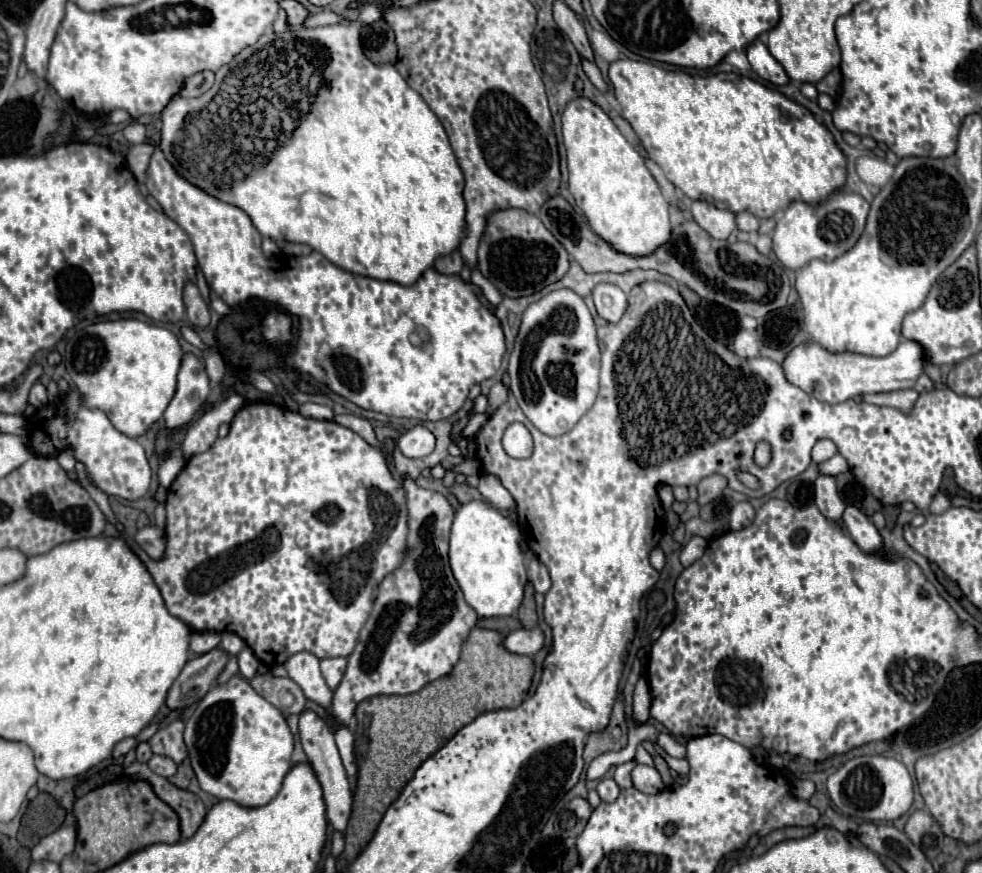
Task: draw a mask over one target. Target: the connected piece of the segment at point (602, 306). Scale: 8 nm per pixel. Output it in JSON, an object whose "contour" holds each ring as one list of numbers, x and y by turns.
{"contour":[[597,285,593,289,593,301,597,313,611,323,617,323,627,311,627,295,617,285]]}

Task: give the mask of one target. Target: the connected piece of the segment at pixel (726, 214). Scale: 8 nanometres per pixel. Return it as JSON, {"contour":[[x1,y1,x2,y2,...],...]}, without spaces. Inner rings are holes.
{"contour":[[693,201,693,219,715,239,727,239,735,231,735,215,731,211,721,211,705,201]]}

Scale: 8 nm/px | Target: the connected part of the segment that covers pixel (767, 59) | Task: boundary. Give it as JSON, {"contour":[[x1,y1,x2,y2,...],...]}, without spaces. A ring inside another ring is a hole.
{"contour":[[755,41,747,47,747,59,749,59,753,71,761,79,765,79,773,85,787,85,789,83,785,69,775,61,775,57,771,57,771,53,767,51,767,47,761,41]]}

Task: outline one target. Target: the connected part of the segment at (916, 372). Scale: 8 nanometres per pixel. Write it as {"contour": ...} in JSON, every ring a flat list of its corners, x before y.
{"contour":[[903,339,899,347,885,357,867,357,857,353,829,353,821,345,811,341,807,345,793,347,787,353,781,367,787,381,791,381,791,385,803,389,809,395,815,395,815,399,819,401,833,405,865,393,911,389,917,377,923,373,925,361,923,361,923,347,907,339]]}

